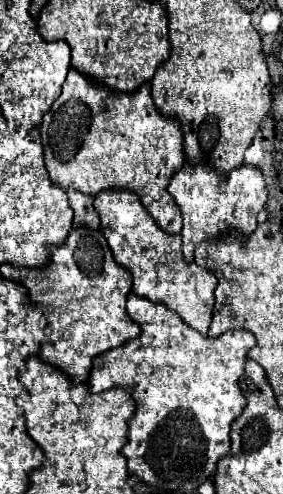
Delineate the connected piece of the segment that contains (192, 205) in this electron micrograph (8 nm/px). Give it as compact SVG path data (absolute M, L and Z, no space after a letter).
M184 164L174 172L168 192L174 196L180 206L184 226L184 258L188 262L194 260L194 248L208 238L222 238L232 230L240 230L242 234L252 234L256 228L256 216L266 204L266 182L258 166L242 164L232 172L216 172L210 164Z

